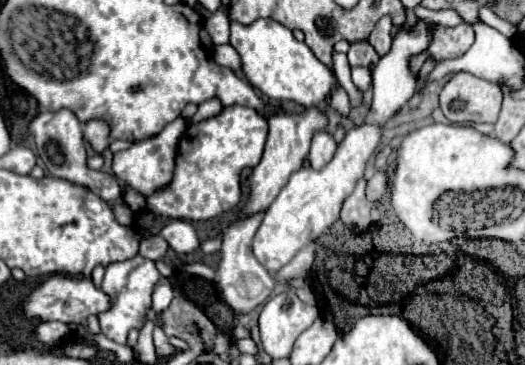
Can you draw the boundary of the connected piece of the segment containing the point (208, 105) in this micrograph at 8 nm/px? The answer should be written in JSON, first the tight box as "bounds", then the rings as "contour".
{"bounds":[188,97,222,123],"contour":[[[218,97],[208,99],[208,101],[204,101],[204,103],[198,105],[198,113],[196,113],[192,119],[188,119],[188,123],[202,121],[202,119],[206,119],[206,117],[214,117],[214,115],[218,115],[220,111],[222,111],[222,103],[220,103],[220,99],[218,99]]]}

